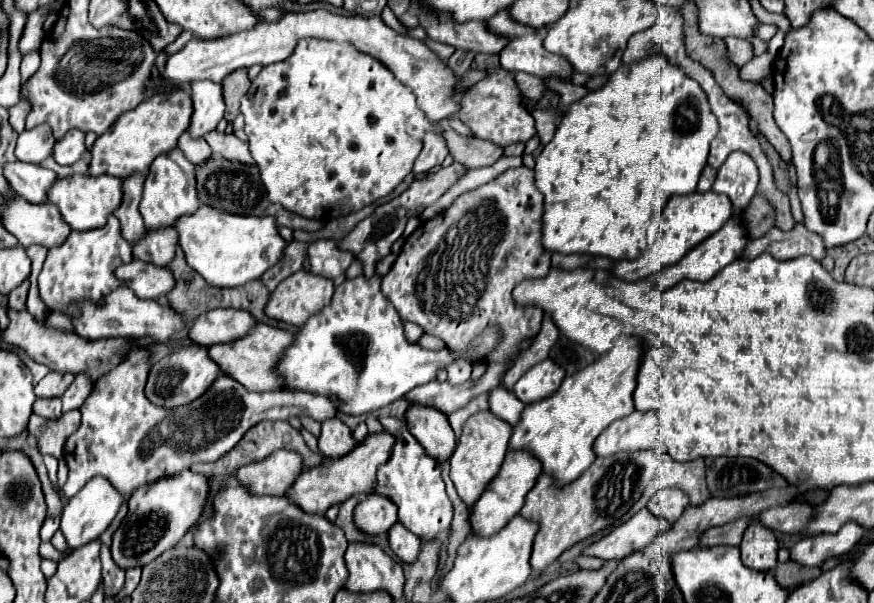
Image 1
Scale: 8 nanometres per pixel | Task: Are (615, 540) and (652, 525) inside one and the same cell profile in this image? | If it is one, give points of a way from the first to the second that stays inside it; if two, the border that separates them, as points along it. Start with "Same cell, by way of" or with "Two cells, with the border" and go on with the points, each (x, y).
Same cell, by way of (633, 527)

